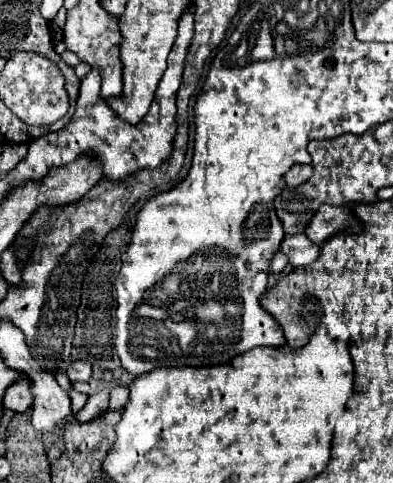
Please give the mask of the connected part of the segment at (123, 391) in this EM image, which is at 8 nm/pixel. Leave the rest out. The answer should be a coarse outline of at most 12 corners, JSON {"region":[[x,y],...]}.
{"region":[[113,387],[107,411],[121,411],[127,387]]}

